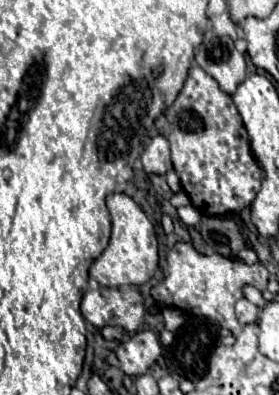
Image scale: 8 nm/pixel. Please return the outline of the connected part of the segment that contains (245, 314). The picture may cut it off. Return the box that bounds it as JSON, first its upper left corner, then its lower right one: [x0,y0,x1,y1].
[236,298,258,326]

